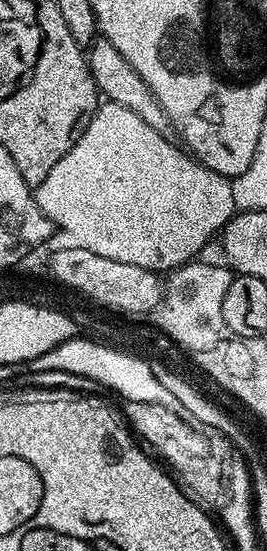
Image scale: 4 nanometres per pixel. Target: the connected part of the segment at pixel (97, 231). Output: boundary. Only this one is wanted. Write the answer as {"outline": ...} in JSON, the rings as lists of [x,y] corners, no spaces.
{"outline":[[[110,101],[93,111],[67,156],[35,188],[35,197],[41,213],[56,229],[61,229],[56,249],[87,248],[87,252],[107,256],[107,260],[135,264],[154,272],[172,272],[194,261],[237,210],[230,179],[211,172],[176,141],[155,132],[151,124],[143,124],[135,112],[127,112],[127,108]]]}

